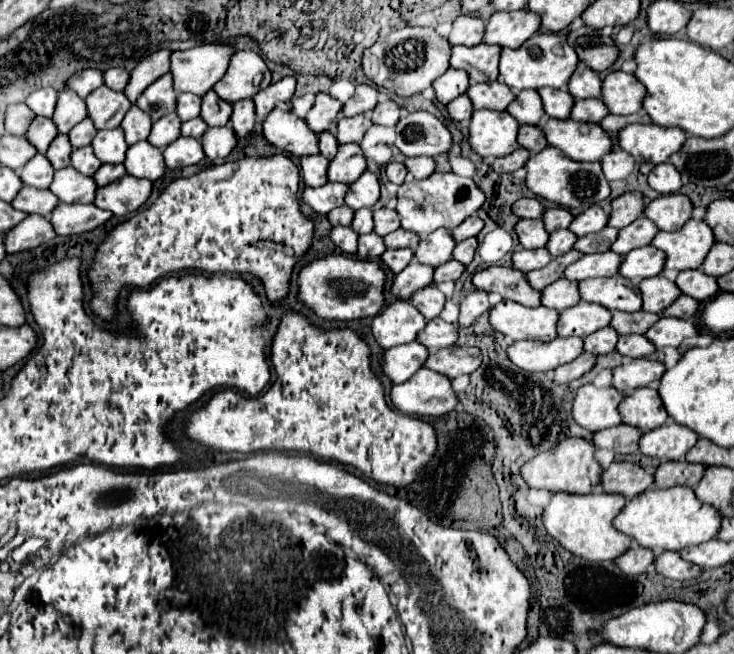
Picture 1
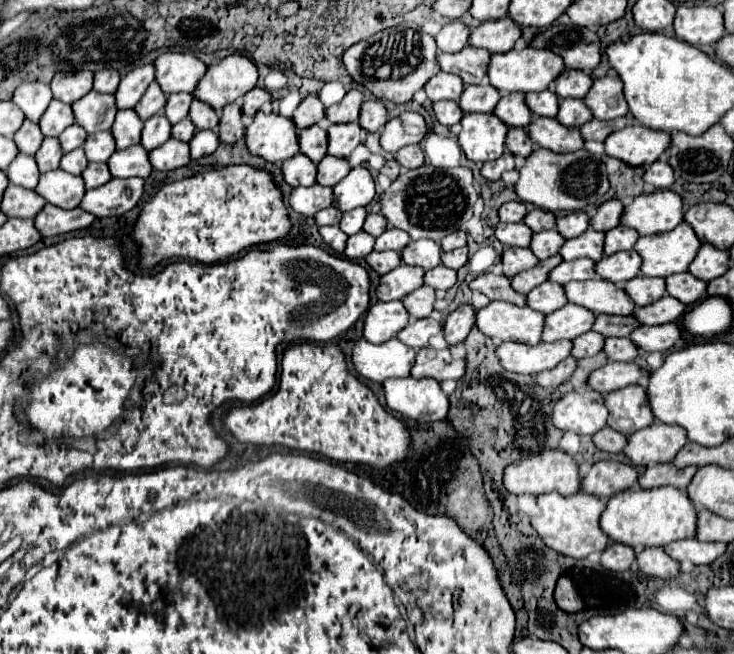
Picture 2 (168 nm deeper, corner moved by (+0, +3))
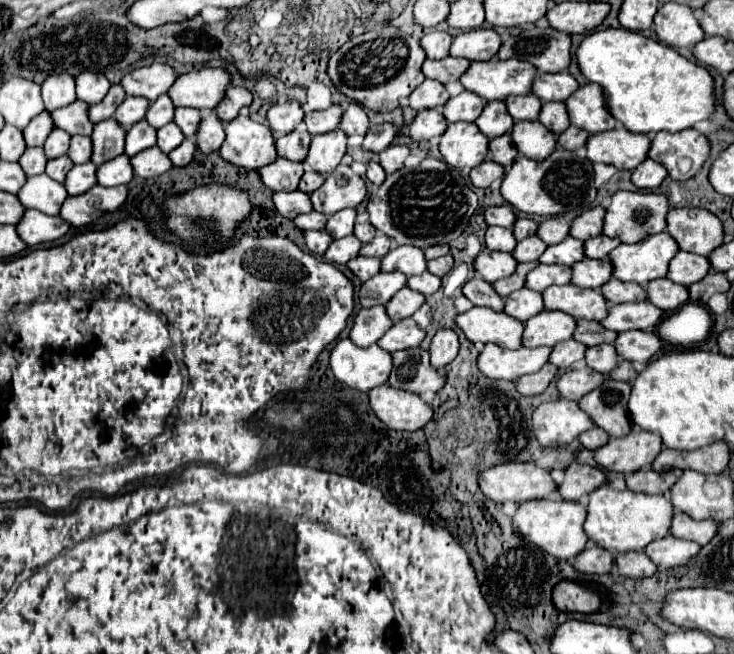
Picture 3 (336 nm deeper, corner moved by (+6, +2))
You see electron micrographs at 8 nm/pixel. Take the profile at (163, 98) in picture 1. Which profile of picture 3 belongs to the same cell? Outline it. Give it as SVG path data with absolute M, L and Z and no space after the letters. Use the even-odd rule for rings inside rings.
M126 96L126 100L114 112L114 118L128 130L130 126L134 126L136 122L140 122L146 116L146 108L148 106L150 106L150 102L146 98Z

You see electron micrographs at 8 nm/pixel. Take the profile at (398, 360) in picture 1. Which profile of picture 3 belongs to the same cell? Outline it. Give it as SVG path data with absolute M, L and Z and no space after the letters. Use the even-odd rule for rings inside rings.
M344 338L330 354L330 368L346 386L368 392L388 382L394 362L392 354L378 344L360 348L350 338Z

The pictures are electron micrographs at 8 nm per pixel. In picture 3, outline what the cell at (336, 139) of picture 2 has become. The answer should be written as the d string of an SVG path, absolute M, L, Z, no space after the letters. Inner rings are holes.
M332 130L312 138L306 164L312 170L328 176L330 172L336 170L344 154L346 154L346 134L342 130Z

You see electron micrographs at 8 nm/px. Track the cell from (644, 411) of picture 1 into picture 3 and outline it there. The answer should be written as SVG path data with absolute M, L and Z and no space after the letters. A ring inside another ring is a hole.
M610 378L606 384L602 384L602 388L586 394L580 406L590 414L594 424L606 430L610 436L626 436L632 430L626 412L630 390L630 384Z

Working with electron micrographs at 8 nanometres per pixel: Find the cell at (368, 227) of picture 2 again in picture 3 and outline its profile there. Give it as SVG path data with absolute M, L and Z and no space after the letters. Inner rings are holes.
M366 222L366 224L356 224L356 226L354 226L354 236L358 236L362 244L366 244L366 242L370 242L370 240L376 236L376 228L374 228L370 222Z

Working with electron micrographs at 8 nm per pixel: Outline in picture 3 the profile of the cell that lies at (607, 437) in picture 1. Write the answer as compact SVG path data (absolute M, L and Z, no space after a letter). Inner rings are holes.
M594 428L594 430L588 430L588 432L580 434L578 440L580 440L582 446L586 446L588 450L598 450L600 446L604 446L604 444L610 440L610 436L608 436L602 428Z

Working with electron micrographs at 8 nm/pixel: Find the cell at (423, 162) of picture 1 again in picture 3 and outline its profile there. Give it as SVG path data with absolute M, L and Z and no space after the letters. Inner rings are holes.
M392 144L384 152L380 152L378 156L380 156L380 166L386 170L386 174L390 174L390 172L396 172L404 166L404 160L410 156L410 148L400 146L400 144Z

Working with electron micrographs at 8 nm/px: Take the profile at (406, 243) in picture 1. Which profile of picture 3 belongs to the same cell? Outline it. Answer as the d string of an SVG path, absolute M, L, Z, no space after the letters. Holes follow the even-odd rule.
M376 234L376 238L368 244L362 246L360 254L362 256L386 256L390 252L390 246L392 246L392 240L386 236L386 234Z

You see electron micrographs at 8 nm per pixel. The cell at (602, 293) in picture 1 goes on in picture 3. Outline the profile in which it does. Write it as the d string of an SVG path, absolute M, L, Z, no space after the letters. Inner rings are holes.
M550 286L544 290L546 310L562 310L574 318L602 320L608 316L608 302L600 290L568 286Z

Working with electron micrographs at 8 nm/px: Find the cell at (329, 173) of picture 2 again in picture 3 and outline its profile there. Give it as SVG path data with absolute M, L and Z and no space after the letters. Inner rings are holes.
M306 168L306 172L304 172L304 176L302 176L302 182L300 182L300 190L302 192L308 192L308 194L312 194L314 190L318 190L320 186L324 184L324 176L322 174L318 174L318 172L314 172L314 170L310 170L310 168Z

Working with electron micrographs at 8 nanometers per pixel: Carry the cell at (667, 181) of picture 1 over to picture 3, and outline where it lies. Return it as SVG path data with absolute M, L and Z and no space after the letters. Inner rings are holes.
M648 158L648 160L644 160L638 168L634 168L634 172L632 172L632 182L634 182L638 188L648 190L648 188L658 188L666 176L668 176L668 174L666 174L664 166Z

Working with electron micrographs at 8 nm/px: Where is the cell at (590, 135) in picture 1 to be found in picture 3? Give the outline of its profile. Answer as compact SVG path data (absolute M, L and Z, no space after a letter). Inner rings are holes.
M538 120L516 122L512 128L512 140L520 154L532 160L546 160L558 148L556 134L546 130L546 126L542 126Z

